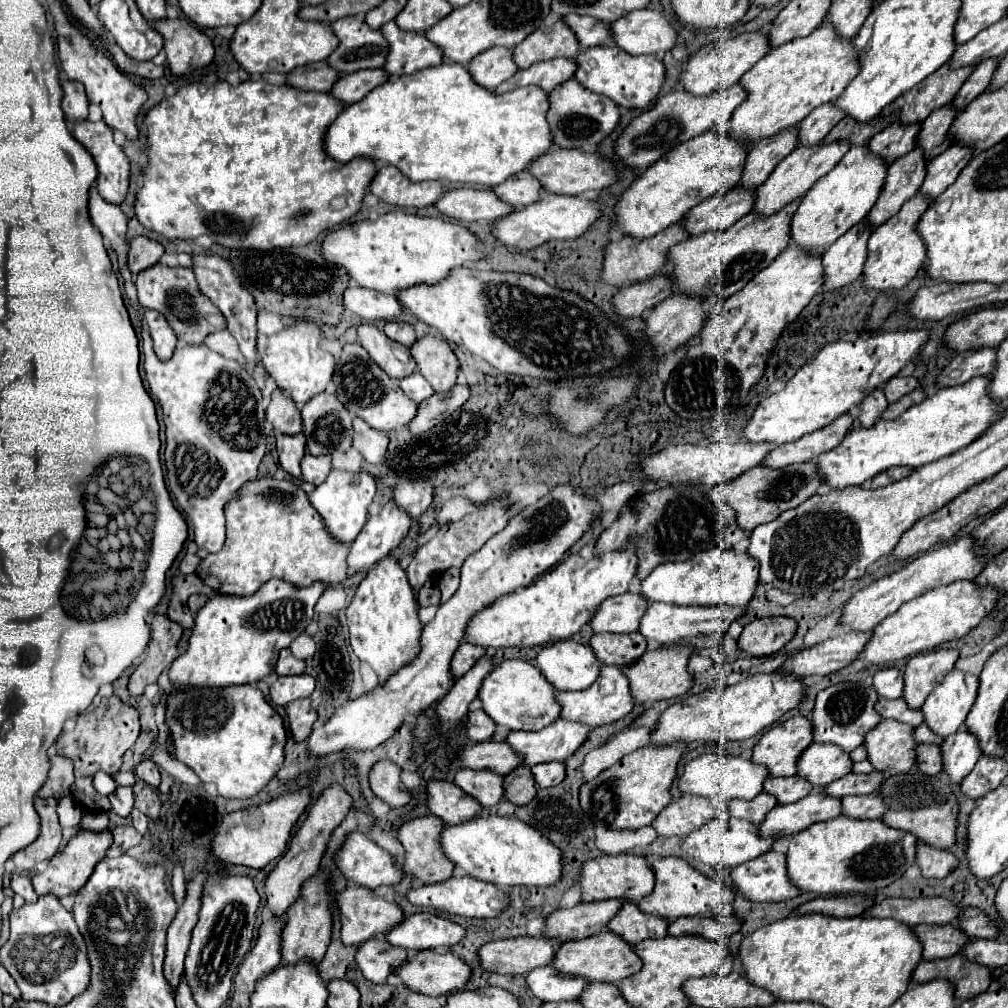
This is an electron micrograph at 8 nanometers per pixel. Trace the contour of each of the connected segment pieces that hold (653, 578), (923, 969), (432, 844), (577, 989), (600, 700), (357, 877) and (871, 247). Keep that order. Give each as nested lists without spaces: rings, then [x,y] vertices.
[[[710,548],[686,562],[664,562],[644,580],[640,594],[650,602],[678,606],[746,606],[758,586],[758,562],[734,550]]]
[[[960,954],[942,960],[922,960],[912,974],[914,984],[938,980],[938,978],[948,980],[954,986],[956,1000],[970,1000],[990,986],[992,974],[988,968],[982,968],[962,958]]]
[[[424,816],[424,818],[412,818],[404,822],[398,830],[398,840],[404,846],[404,860],[402,860],[402,870],[404,874],[410,874],[416,882],[420,884],[432,884],[432,882],[442,882],[448,876],[452,876],[454,866],[442,856],[442,848],[438,848],[438,836],[442,832],[444,824],[436,816]]]
[[[542,966],[526,974],[526,984],[536,998],[544,1002],[556,1002],[556,1000],[576,1000],[584,990],[586,980],[580,976],[560,974],[552,966]]]
[[[602,666],[600,676],[590,688],[578,690],[578,692],[556,692],[556,700],[560,704],[560,720],[568,722],[580,722],[588,726],[604,726],[610,722],[616,722],[624,718],[634,708],[634,700],[628,690],[628,680],[622,676],[622,672],[616,666]]]
[[[350,832],[344,844],[334,854],[334,864],[348,882],[364,888],[392,886],[402,880],[402,870],[392,862],[392,856],[362,832]]]
[[[916,194],[910,200],[904,202],[900,212],[892,216],[888,222],[882,226],[874,228],[868,240],[868,258],[862,270],[862,280],[864,280],[864,290],[882,290],[882,292],[896,292],[904,288],[916,272],[922,268],[926,260],[926,248],[920,240],[920,236],[914,232],[914,224],[922,216],[922,212],[930,206],[930,200]]]

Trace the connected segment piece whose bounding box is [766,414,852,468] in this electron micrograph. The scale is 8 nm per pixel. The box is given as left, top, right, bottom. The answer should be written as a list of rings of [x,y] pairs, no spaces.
[[[840,416],[830,424],[830,428],[820,428],[818,432],[810,432],[810,436],[802,436],[802,440],[794,440],[790,444],[776,446],[768,456],[766,464],[770,468],[784,468],[794,462],[806,462],[806,460],[816,460],[822,452],[828,452],[836,448],[846,432],[852,426],[852,416]]]

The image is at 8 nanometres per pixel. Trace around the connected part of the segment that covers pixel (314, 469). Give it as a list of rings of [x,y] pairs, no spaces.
[[[306,454],[302,458],[302,478],[306,482],[312,482],[312,484],[322,484],[326,480],[326,476],[330,474],[330,454],[324,454],[324,456],[312,456],[312,454]]]

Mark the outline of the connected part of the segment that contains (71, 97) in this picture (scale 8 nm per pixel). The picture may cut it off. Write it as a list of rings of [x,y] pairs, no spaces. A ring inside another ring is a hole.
[[[60,80],[60,86],[64,90],[62,110],[64,110],[66,122],[72,124],[74,120],[84,120],[88,116],[88,98],[86,98],[84,86],[72,80]]]

